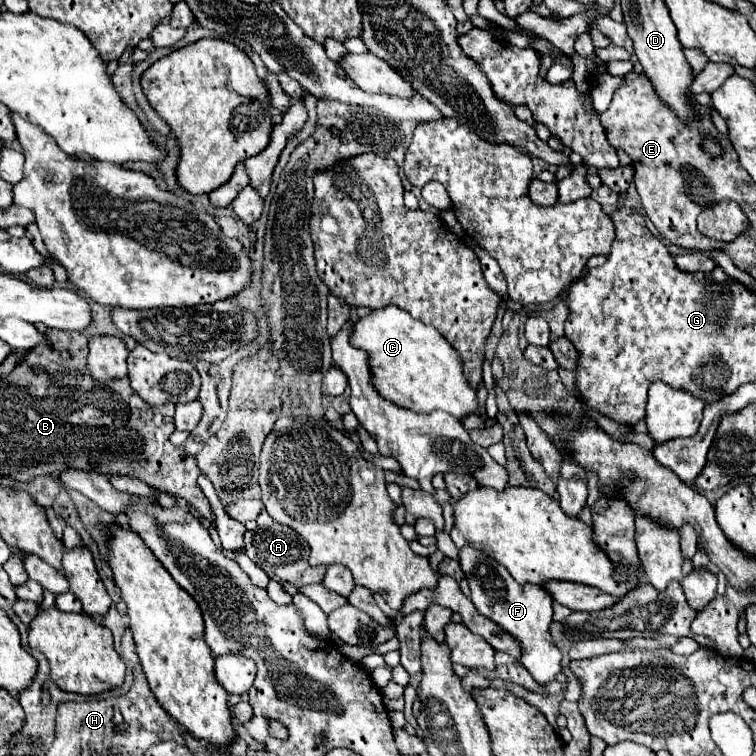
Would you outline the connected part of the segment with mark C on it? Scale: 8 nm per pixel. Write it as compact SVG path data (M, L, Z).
M395 305L373 309L353 325L349 343L369 355L371 385L383 399L417 413L441 409L457 419L479 411L477 395L461 373L457 351L439 335L439 331L413 319L407 311Z

